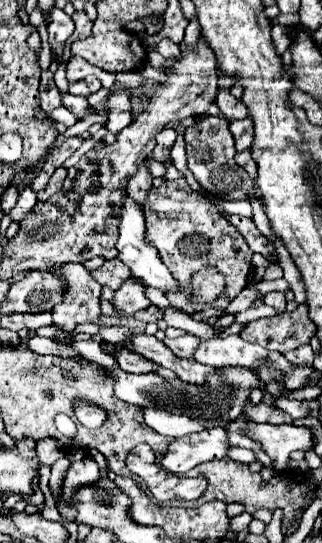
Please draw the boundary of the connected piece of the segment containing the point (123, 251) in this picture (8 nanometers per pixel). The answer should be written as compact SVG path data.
M125 194L123 202L121 202L121 224L119 224L119 242L117 242L119 256L117 258L131 270L131 276L141 280L145 286L161 288L163 292L177 290L179 284L175 284L171 272L167 272L167 266L159 260L159 254L155 252L155 248L151 248L151 244L143 242L143 228L145 228L145 216L143 216L141 204L135 202L129 194Z

